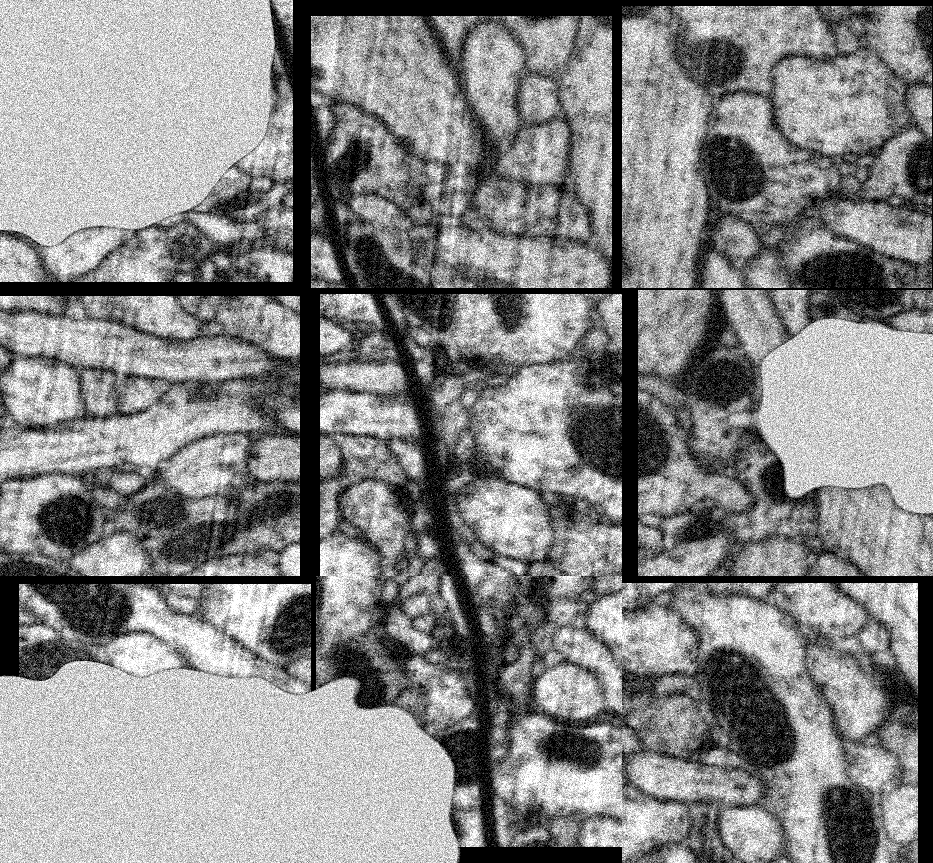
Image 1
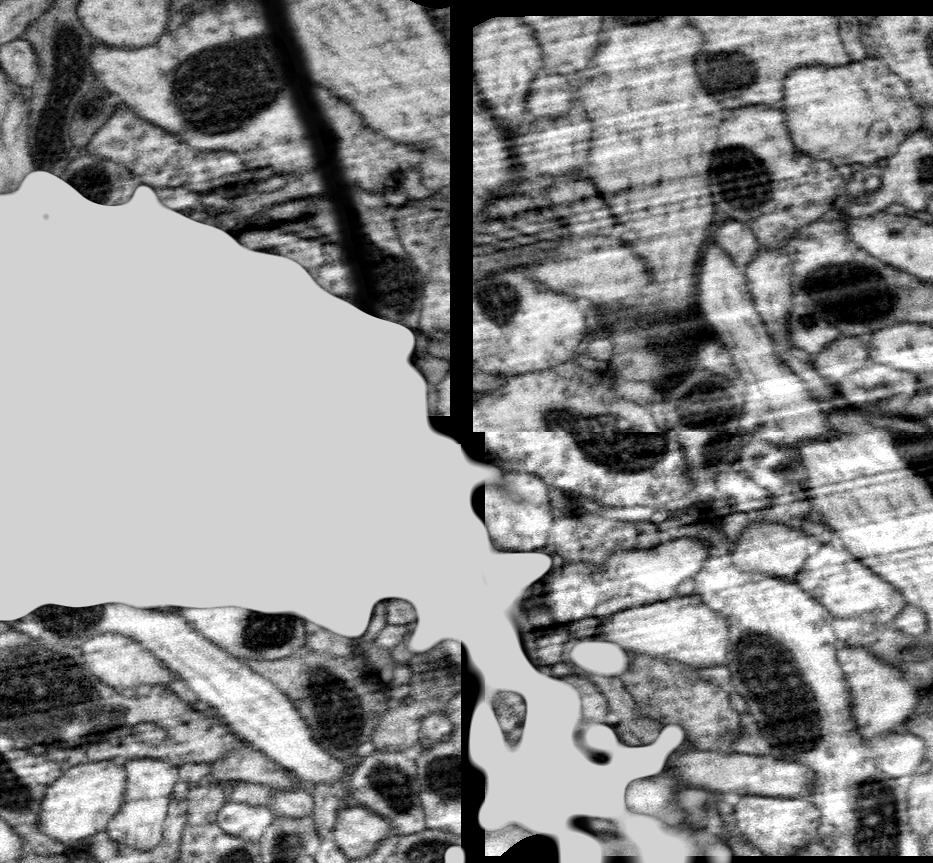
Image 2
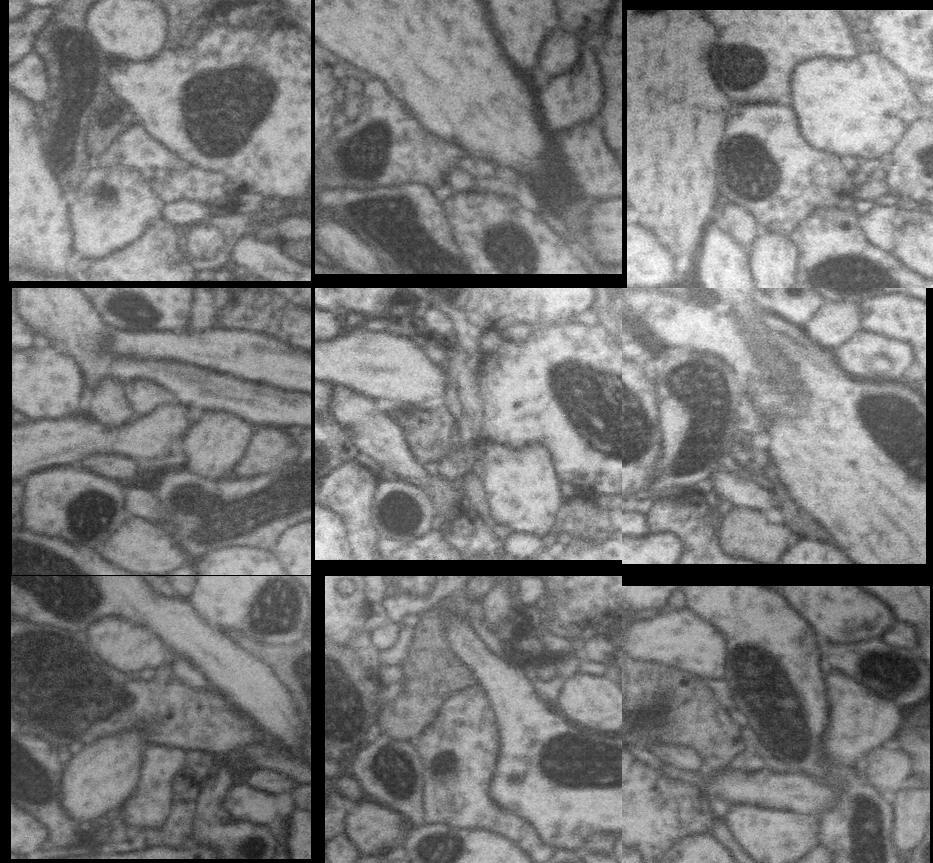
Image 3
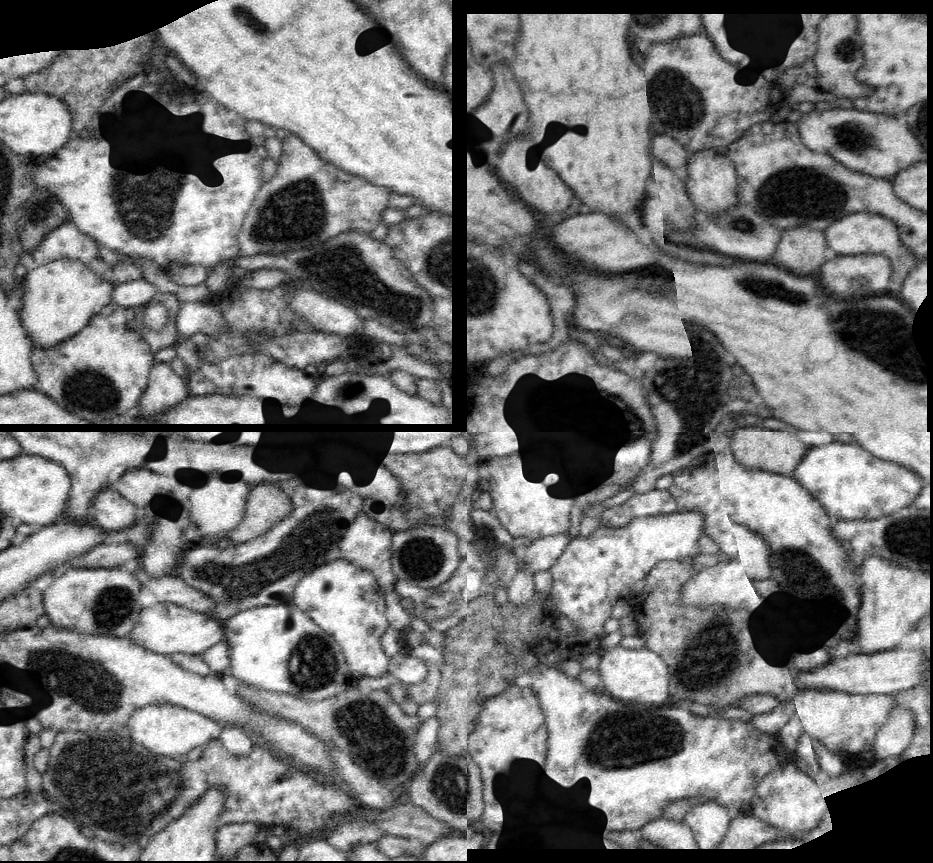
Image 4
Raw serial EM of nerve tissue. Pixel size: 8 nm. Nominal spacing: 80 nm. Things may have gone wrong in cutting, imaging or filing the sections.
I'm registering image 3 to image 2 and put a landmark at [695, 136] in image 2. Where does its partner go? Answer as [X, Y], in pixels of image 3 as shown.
[703, 128]

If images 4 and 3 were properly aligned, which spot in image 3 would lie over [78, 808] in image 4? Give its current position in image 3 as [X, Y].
[20, 699]

